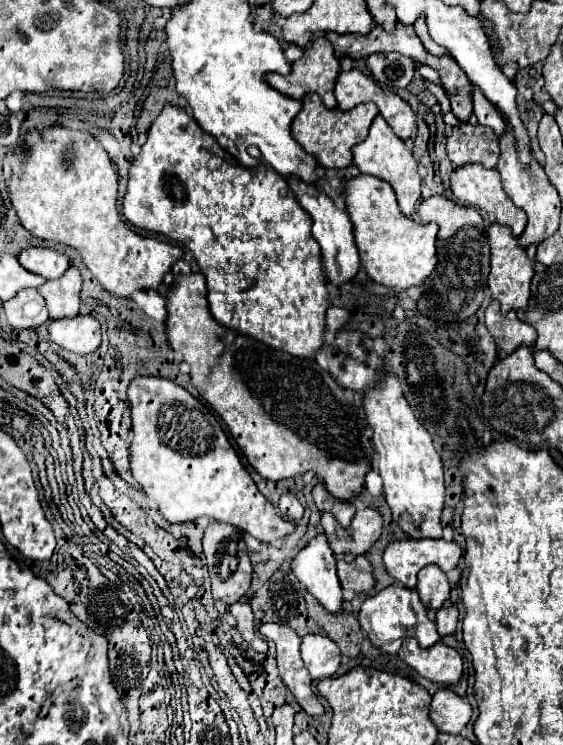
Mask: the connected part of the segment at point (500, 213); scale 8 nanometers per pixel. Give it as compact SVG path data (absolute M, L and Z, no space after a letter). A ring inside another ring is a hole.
M464 165L452 173L452 193L460 205L472 205L476 209L482 209L486 213L492 213L498 223L508 225L512 229L514 237L520 237L524 231L526 215L520 207L512 203L512 199L504 193L500 183L500 173L496 169L486 169L482 165Z

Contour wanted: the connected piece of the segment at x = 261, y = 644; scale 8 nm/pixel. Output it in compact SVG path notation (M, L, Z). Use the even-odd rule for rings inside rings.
M234 603L230 607L230 613L236 617L236 629L250 643L250 647L258 653L266 653L268 643L254 631L254 615L252 615L250 605L248 603Z

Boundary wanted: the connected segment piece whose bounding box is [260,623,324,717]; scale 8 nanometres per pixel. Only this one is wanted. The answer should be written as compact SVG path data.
M264 623L260 627L260 633L266 639L272 639L278 651L278 669L280 669L280 679L286 683L286 687L292 691L300 707L312 715L324 715L324 707L318 701L318 697L312 691L312 679L308 675L308 669L304 667L300 659L300 637L292 627L284 623Z

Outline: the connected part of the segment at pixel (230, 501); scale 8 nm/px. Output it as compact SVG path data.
M134 377L128 385L128 401L134 433L132 477L170 523L194 521L204 515L248 531L264 543L282 539L296 529L258 491L212 411L184 387L164 377Z

